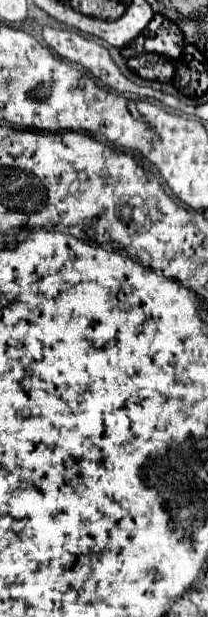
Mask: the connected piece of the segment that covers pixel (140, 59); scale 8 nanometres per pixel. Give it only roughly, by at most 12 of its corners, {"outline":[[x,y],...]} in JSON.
{"outline":[[139,54],[127,64],[145,80],[169,82],[173,66],[161,54]]}

